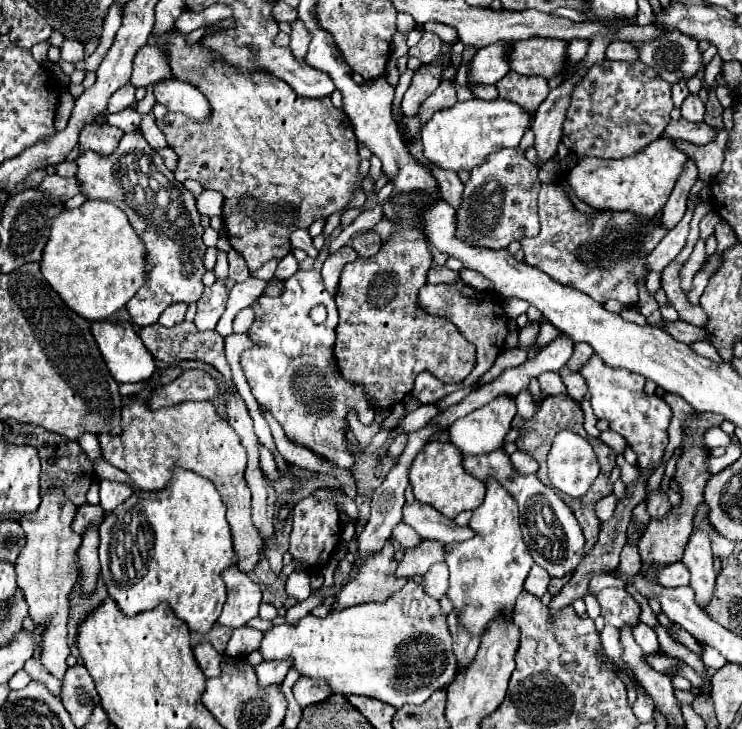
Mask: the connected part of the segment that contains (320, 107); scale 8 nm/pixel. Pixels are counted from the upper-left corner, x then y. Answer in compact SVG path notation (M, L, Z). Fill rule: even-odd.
M166 32L162 38L158 38L158 44L164 44L168 42L170 44L170 68L172 68L172 74L176 80L184 80L184 82L190 82L194 84L196 88L200 88L200 92L208 98L210 106L212 106L212 116L208 122L194 122L190 118L186 118L184 114L166 114L162 120L158 120L158 128L162 130L162 134L166 136L166 142L170 148L174 148L174 152L178 154L180 162L178 162L178 168L174 172L176 180L184 182L188 178L200 182L206 190L218 190L224 194L224 212L222 212L222 218L226 222L226 228L228 228L228 242L230 246L240 252L248 264L248 268L260 268L262 264L266 264L270 258L282 258L282 254L286 254L290 250L290 240L288 236L292 234L292 228L308 228L314 220L318 218L324 218L328 220L332 214L342 214L348 210L350 202L354 200L354 192L356 192L356 184L360 180L360 156L358 156L358 140L352 132L352 126L348 122L348 116L344 114L344 110L338 110L332 106L330 98L300 98L296 92L292 92L290 86L286 86L286 82L280 82L278 78L272 78L270 74L266 72L248 72L248 70L238 70L238 68L232 68L228 66L226 62L220 62L218 58L214 58L206 48L202 48L198 42L194 46L188 46L186 44L186 38L184 34L170 34Z

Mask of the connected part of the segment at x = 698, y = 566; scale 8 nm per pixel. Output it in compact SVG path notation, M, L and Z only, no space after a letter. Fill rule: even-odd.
M696 532L686 544L682 564L690 570L690 588L696 594L696 604L704 610L716 588L716 572L712 570L712 550L708 534Z

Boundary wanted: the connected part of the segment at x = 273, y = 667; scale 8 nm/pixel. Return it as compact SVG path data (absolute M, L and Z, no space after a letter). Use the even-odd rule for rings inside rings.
M266 660L262 664L256 666L256 678L258 678L258 686L266 688L272 684L280 684L286 674L290 670L290 662L288 660Z

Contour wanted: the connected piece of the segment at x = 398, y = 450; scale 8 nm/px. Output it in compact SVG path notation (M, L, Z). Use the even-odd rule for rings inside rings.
M398 434L396 436L396 440L390 444L390 448L388 448L388 456L390 458L398 458L400 454L402 454L402 450L404 450L404 446L406 446L406 434Z

